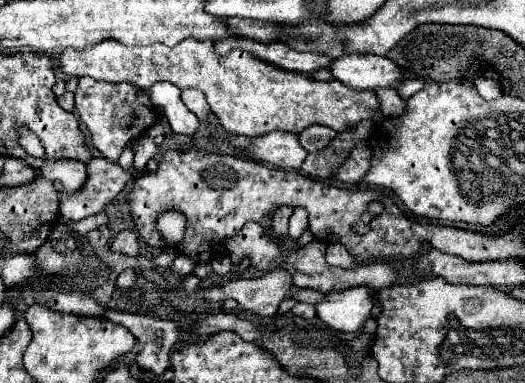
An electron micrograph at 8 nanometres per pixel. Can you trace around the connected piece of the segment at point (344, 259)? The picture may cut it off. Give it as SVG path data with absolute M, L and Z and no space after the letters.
M330 244L328 246L326 262L330 266L340 266L340 268L354 268L356 266L356 258L350 256L342 244Z

